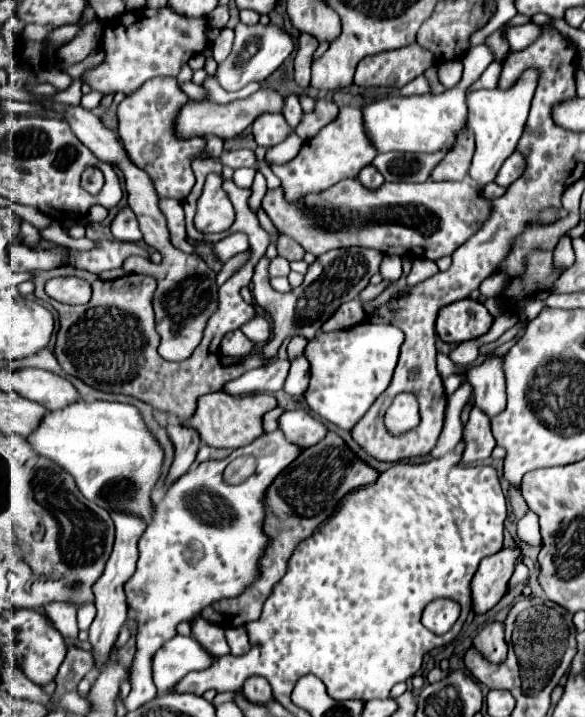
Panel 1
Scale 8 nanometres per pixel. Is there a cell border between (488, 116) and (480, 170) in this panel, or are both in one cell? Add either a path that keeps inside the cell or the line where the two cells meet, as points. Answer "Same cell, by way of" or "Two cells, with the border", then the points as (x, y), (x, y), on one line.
Same cell, by way of (493, 140), (487, 156)

